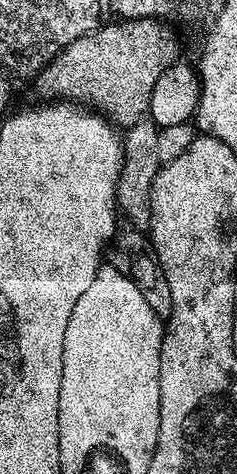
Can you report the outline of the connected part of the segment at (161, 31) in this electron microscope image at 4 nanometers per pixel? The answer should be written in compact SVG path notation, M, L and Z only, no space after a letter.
M124 19L119 23L100 26L93 35L86 35L62 51L42 71L33 85L47 101L74 101L86 105L106 117L116 128L126 129L138 123L148 114L150 97L157 79L180 58L179 43L170 31L170 26L153 19Z

